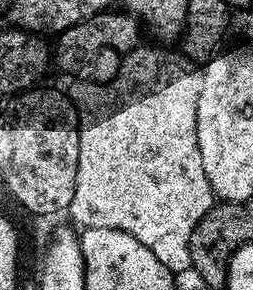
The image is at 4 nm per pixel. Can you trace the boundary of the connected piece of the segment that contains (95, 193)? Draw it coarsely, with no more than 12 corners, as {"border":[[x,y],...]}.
{"border":[[139,46],[82,84],[68,216],[189,273],[216,197],[202,68]]}

